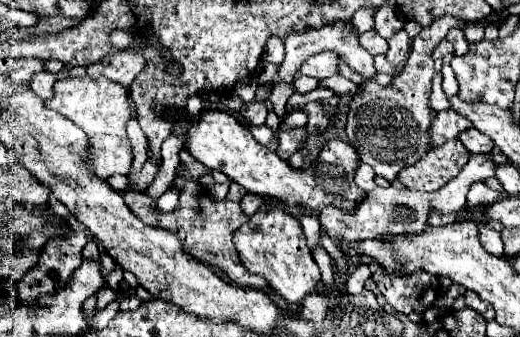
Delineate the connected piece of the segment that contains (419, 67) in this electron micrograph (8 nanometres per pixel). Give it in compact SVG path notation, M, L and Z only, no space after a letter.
M439 17L439 21L433 21L429 27L423 27L421 33L413 39L411 55L401 73L393 77L387 87L381 87L375 81L365 81L361 85L363 93L351 99L345 125L347 141L359 153L361 163L373 167L373 171L387 181L395 181L401 169L415 165L423 155L427 155L427 151L431 151L429 127L435 117L435 111L429 105L431 77L435 73L431 51L441 39L445 39L451 27L463 29L465 25L471 23L459 21L455 17Z

